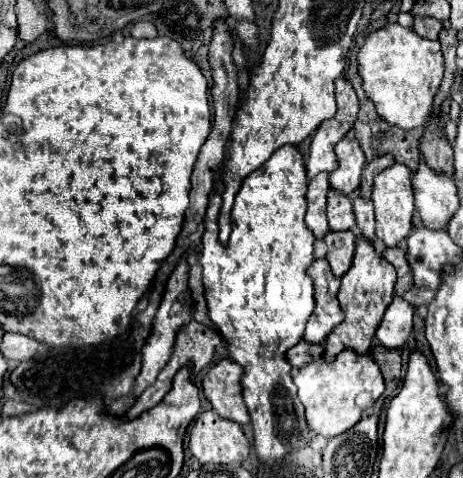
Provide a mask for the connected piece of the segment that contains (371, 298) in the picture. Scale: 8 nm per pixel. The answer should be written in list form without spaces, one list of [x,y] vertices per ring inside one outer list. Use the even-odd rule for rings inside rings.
[[[362,237],[356,241],[356,255],[352,261],[350,271],[340,279],[340,291],[338,301],[344,311],[344,321],[328,335],[326,347],[324,347],[324,361],[334,361],[336,355],[344,349],[352,349],[360,355],[368,353],[372,347],[372,337],[376,335],[376,329],[382,321],[382,315],[386,307],[392,301],[394,295],[394,283],[396,283],[396,271],[390,263],[386,263],[374,249],[374,245]]]

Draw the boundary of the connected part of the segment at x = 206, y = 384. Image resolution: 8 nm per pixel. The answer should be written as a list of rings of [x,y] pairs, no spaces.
[[[222,359],[202,379],[202,389],[206,399],[212,403],[212,409],[224,417],[232,419],[240,425],[248,425],[248,407],[244,405],[242,399],[242,389],[240,389],[240,377],[244,375],[244,369],[236,365],[230,359]]]

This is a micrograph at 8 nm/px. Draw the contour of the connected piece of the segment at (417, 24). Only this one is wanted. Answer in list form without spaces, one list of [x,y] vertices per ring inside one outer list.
[[[414,17],[414,31],[430,41],[438,41],[438,33],[440,33],[442,25],[436,19],[424,19],[424,17]]]

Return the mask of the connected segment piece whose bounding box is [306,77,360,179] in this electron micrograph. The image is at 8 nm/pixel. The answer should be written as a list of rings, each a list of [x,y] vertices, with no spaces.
[[[336,79],[336,103],[338,111],[332,119],[322,121],[310,143],[310,157],[306,161],[308,179],[326,171],[332,173],[338,165],[338,157],[334,153],[334,145],[354,127],[358,115],[358,97],[348,79]]]

